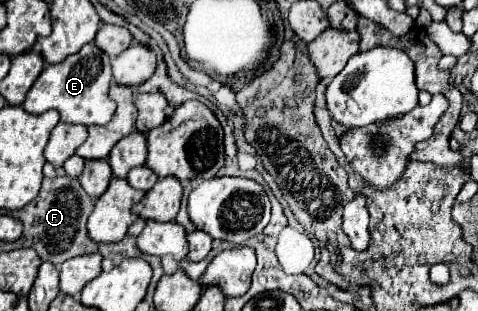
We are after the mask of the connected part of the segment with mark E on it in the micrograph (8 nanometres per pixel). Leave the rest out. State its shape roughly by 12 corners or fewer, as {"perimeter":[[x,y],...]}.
{"perimeter":[[94,42],[48,64],[22,108],[108,124],[110,58]]}

